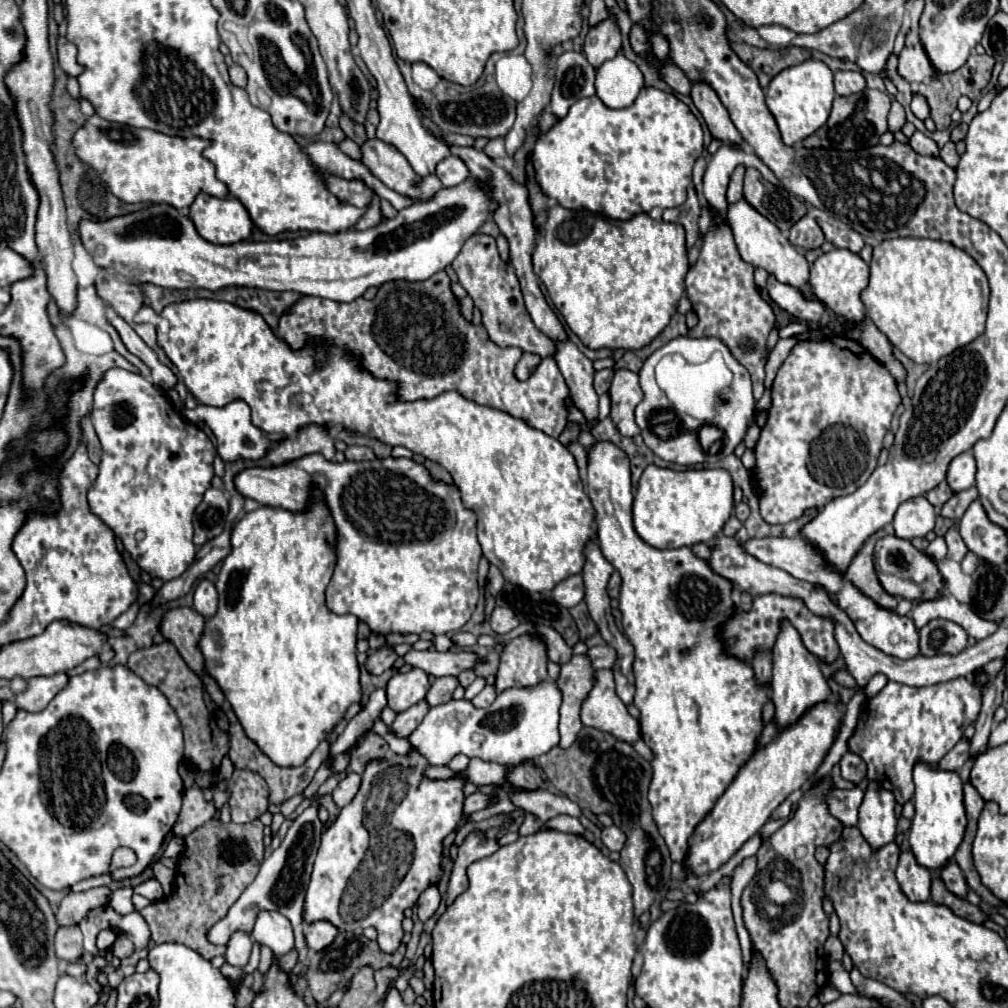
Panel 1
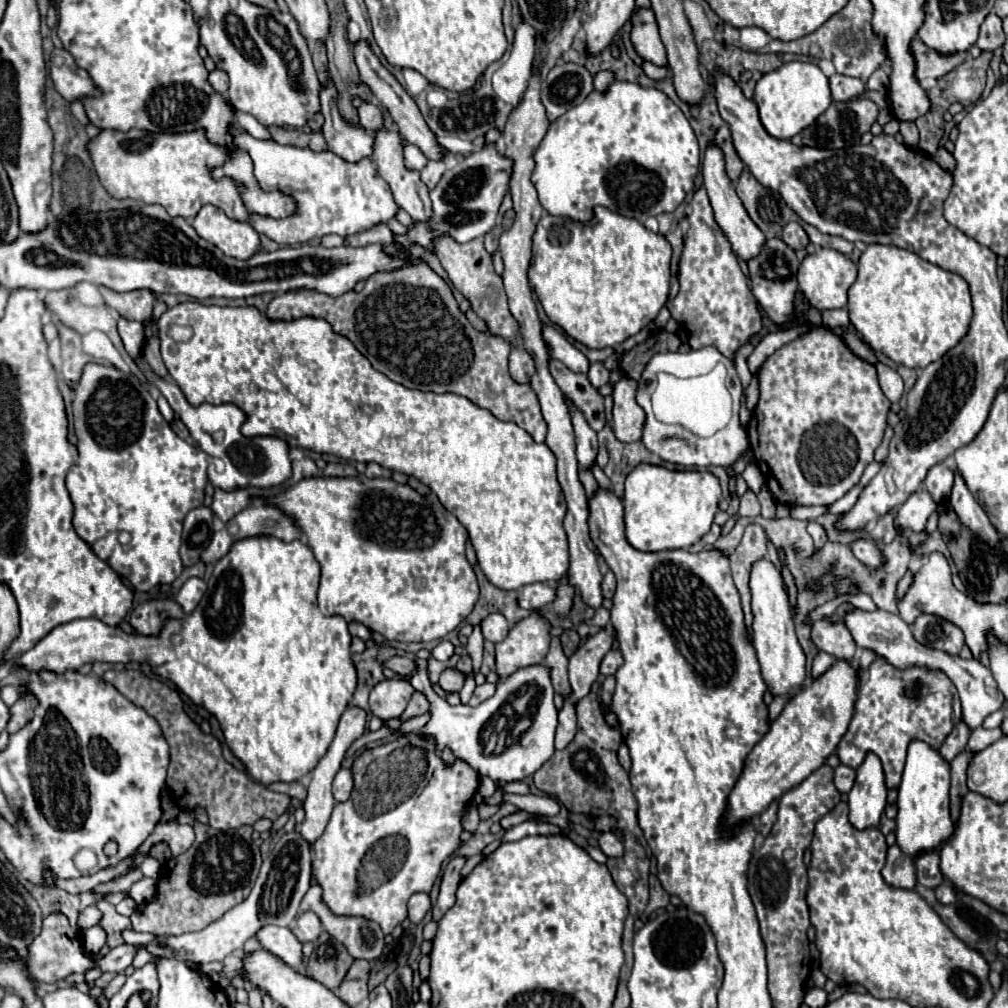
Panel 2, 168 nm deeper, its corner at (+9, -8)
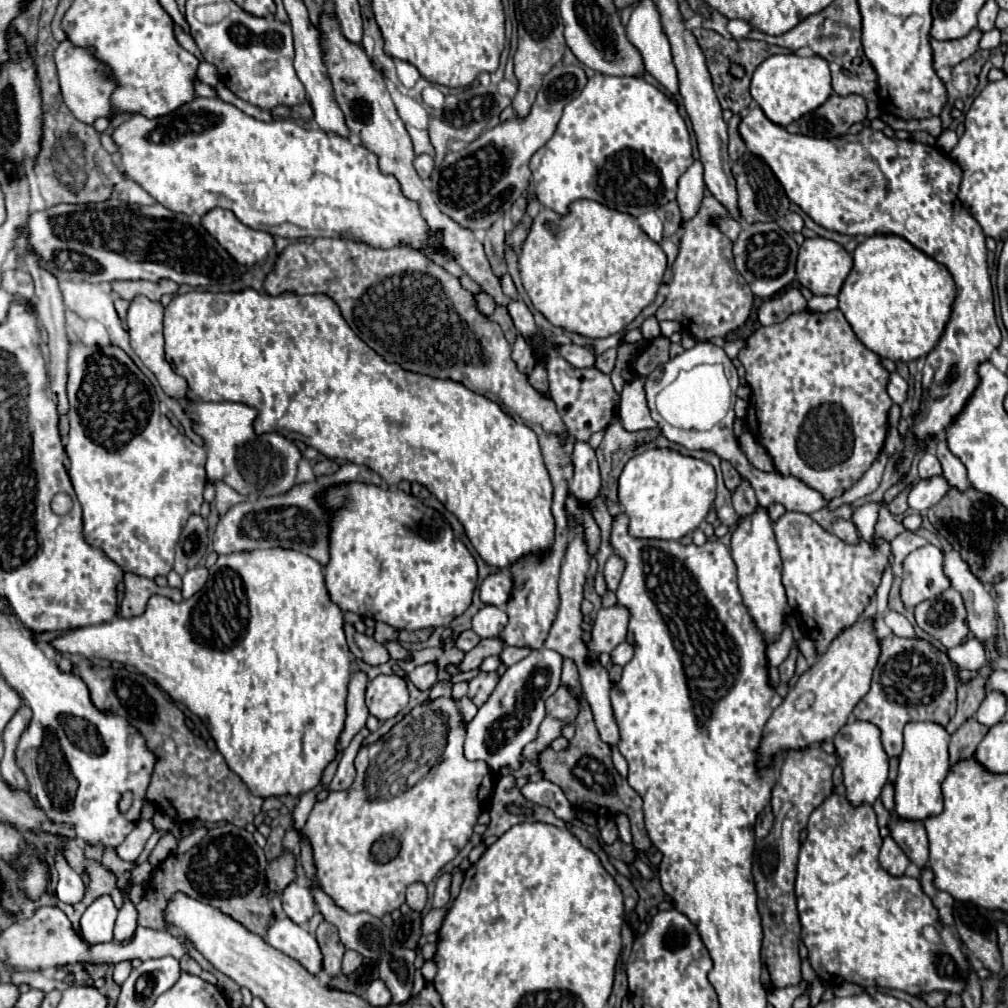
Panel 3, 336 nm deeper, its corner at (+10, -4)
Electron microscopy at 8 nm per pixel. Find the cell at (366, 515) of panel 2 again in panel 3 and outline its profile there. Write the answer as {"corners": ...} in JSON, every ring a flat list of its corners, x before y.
{"corners":[[348,483,348,485,338,485,338,487,330,487,324,495,322,495,322,503,326,507,330,507,334,511,334,519,332,519,332,533,330,533,330,563,326,565,326,589,332,597,332,601,342,609,342,611,354,611,360,617,370,617,374,621,384,621,396,629,408,629,408,631,416,631,416,629,424,629,424,627,446,627,450,625,450,621,458,615,462,615,470,601,472,601,472,593,476,587,476,561,472,557,472,553,466,549,466,545,454,537,452,527,448,525,448,521,444,523,444,517,438,513,438,523,436,523,436,511,422,505,416,497,396,489,390,491,386,487,374,487,374,485,364,485,364,483]]}

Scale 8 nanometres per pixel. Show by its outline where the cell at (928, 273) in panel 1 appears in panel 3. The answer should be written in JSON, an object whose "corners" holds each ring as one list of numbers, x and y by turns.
{"corners":[[898,235,868,237,854,249,852,259,854,267,840,289,838,309,844,313,858,341,892,361,926,357,950,319,956,287,948,269]]}

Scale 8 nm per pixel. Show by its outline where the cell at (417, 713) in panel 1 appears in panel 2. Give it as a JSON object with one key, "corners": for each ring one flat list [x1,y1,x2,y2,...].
{"corners":[[415,691,413,697,411,697,411,701,409,701,409,705,407,705,407,709,403,711,401,719,403,719,403,721,409,721,409,719,419,717,419,715,423,715,423,713,427,713,427,699,425,699,421,693]]}

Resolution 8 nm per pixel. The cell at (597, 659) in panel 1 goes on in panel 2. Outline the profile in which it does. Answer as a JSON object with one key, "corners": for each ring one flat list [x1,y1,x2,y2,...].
{"corners":[[609,651,603,661,601,661,601,673,603,675,615,675,615,671,619,669,619,665,623,663,623,657,619,651]]}

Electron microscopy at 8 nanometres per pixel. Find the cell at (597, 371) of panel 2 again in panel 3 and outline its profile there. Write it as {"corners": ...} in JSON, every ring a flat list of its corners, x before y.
{"corners":[[608,349,596,357,596,369,600,369,602,373,612,373,614,361,616,361,616,349]]}

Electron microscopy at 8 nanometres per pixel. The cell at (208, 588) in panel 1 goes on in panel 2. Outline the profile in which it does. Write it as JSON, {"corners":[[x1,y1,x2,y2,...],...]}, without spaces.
{"corners":[[191,577,191,579,181,587,181,591,175,595,175,601,183,607,185,615,189,615,189,613,197,607,197,603,201,601,205,589,207,589,205,581,203,581,203,579,197,579,197,577]]}

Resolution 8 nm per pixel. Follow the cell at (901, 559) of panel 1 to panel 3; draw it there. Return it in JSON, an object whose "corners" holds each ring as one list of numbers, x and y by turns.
{"corners":[[836,519,832,523,832,533,836,537,840,537,842,541,858,541,858,531,856,531,854,523,846,521,846,519]]}

